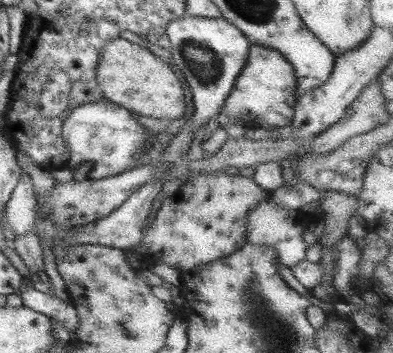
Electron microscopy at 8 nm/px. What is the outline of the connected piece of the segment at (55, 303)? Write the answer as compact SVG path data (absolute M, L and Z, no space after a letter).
M21 286L21 290L18 293L23 306L27 306L27 308L31 308L34 312L47 316L49 319L55 319L71 334L77 328L77 314L75 307L70 302L27 286Z

